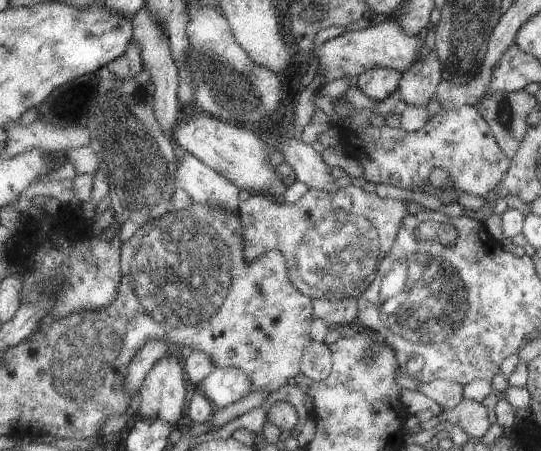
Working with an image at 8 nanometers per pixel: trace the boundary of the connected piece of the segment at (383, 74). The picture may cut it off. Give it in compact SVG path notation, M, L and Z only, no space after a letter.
M370 67L358 74L353 82L370 99L383 100L396 91L400 75L390 67Z

